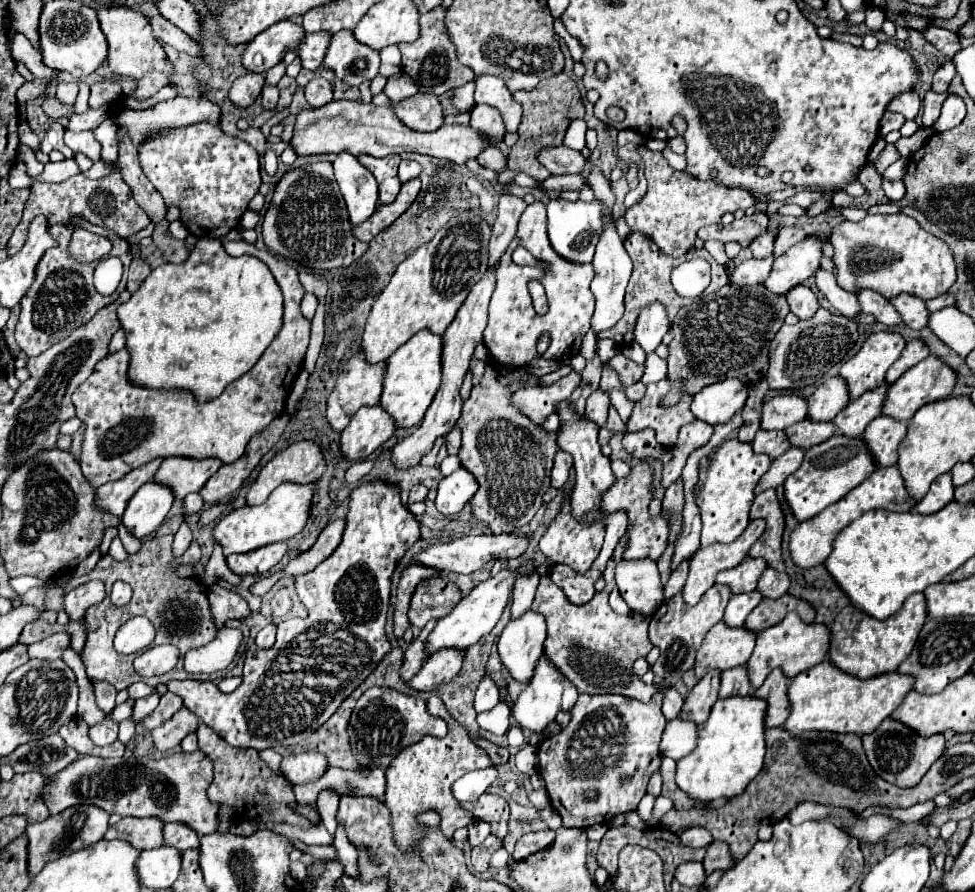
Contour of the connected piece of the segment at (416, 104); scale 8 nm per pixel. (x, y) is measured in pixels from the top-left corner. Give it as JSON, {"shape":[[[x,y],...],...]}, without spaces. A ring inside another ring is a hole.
{"shape":[[[385,93],[373,95],[375,105],[387,105],[395,111],[395,115],[413,131],[437,131],[443,125],[443,111],[437,97],[427,93],[417,93],[401,103],[391,105]]]}

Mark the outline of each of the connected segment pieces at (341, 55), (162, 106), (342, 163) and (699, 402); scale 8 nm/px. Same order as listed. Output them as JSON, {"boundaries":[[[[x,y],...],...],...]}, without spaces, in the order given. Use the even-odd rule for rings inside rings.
{"boundaries":[[[[353,31],[335,33],[327,47],[323,67],[333,71],[347,85],[371,81],[379,71],[379,53],[365,49],[353,39]]],[[[175,97],[169,101],[161,101],[159,105],[147,111],[125,109],[117,115],[117,123],[127,125],[127,131],[131,133],[133,143],[137,147],[149,135],[155,135],[161,129],[187,127],[187,125],[195,125],[201,121],[219,123],[219,105],[207,101],[205,97],[199,97],[199,99]]],[[[339,153],[335,163],[335,181],[345,197],[349,221],[353,227],[367,221],[377,209],[377,185],[371,171],[367,171],[357,157]]],[[[727,379],[707,389],[701,389],[691,403],[691,413],[695,419],[717,425],[731,419],[731,415],[739,413],[747,401],[747,387],[741,381]]]]}

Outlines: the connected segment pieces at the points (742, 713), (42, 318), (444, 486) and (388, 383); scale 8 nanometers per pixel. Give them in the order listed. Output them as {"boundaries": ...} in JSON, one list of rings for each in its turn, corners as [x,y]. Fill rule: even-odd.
{"boundaries":[[[[731,697],[727,701],[717,701],[707,723],[699,731],[697,747],[693,753],[677,761],[677,787],[687,793],[689,799],[701,803],[741,795],[763,767],[763,731],[763,701],[755,697]]],[[[55,225],[49,229],[49,235],[59,241],[59,247],[49,249],[43,255],[43,261],[39,261],[35,283],[31,285],[31,289],[27,291],[27,295],[21,301],[21,317],[19,317],[19,323],[15,329],[17,345],[29,357],[37,357],[53,343],[65,339],[71,333],[69,329],[81,327],[83,323],[87,323],[99,309],[113,303],[119,297],[119,293],[125,289],[125,275],[127,273],[123,273],[123,281],[113,295],[109,295],[109,297],[99,295],[93,287],[93,271],[95,271],[97,261],[79,263],[75,257],[69,255],[71,227]]],[[[459,469],[449,477],[443,477],[439,481],[437,487],[437,511],[443,515],[455,515],[459,513],[465,503],[469,503],[469,499],[475,495],[477,489],[477,481],[475,477],[471,477],[471,473],[467,469]]],[[[419,331],[415,337],[411,337],[409,343],[399,347],[393,357],[385,361],[385,377],[383,377],[383,393],[381,393],[381,407],[389,413],[389,417],[395,421],[397,429],[409,429],[415,427],[425,411],[431,405],[431,397],[435,397],[441,381],[439,373],[439,357],[441,357],[441,337],[435,337],[433,333]]]]}

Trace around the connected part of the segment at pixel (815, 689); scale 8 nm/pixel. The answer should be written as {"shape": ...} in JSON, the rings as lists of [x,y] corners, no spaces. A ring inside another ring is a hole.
{"shape":[[[823,661],[791,679],[787,689],[791,713],[783,723],[783,729],[791,737],[799,737],[805,731],[855,733],[859,737],[869,735],[875,727],[879,727],[879,723],[889,717],[889,713],[893,713],[901,705],[903,697],[911,691],[911,685],[911,677],[897,671],[861,681],[843,673],[841,669],[835,669],[829,661]]]}

